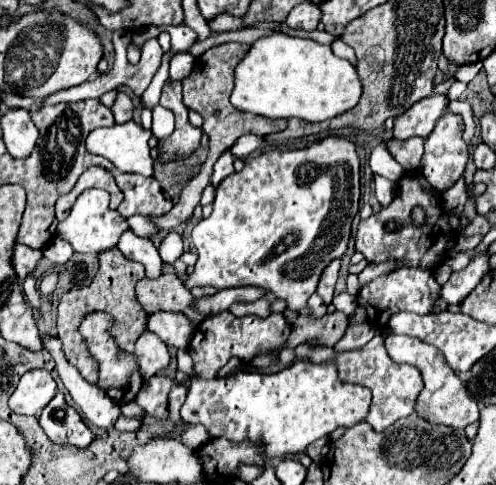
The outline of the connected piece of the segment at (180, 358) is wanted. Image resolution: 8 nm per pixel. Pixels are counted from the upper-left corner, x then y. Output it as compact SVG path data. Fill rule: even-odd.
M178 349L177 351L177 366L181 371L194 371L193 360L188 353L187 349Z

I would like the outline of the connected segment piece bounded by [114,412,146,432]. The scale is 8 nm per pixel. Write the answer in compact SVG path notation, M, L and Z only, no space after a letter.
M145 412L135 418L127 418L121 414L115 422L114 427L119 431L135 431L140 428L142 420L145 416Z

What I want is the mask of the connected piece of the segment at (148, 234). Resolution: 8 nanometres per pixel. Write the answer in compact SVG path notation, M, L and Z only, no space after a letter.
M131 216L127 222L131 224L131 230L141 238L153 238L159 234L159 228L145 216Z

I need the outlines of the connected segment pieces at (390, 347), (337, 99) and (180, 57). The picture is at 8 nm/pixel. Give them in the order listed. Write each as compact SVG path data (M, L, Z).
M387 334L385 338L385 348L389 352L389 356L395 362L405 362L405 364L413 364L419 368L421 376L423 376L423 390L415 402L415 414L423 420L427 420L429 424L441 424L441 426L449 426L453 430L465 430L469 424L479 420L479 404L477 400L469 394L467 390L467 382L463 382L457 372L453 372L449 368L449 364L445 362L443 354L431 346L425 344L421 340L409 338L409 336L397 336L397 334Z
M281 32L259 38L235 68L231 104L237 110L265 118L301 118L305 122L331 120L357 106L363 94L355 66L331 52L331 46Z
M187 52L175 54L171 58L171 80L183 80L187 74L191 74L191 68L195 64L195 58Z

